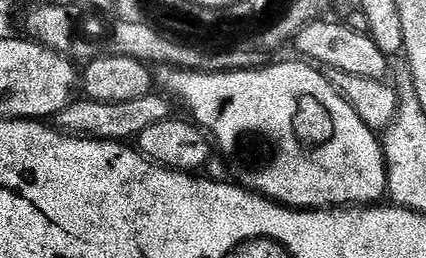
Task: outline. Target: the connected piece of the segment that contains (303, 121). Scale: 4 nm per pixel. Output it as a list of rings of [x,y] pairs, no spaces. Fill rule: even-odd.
[[[305,60],[299,62],[281,62],[278,66],[262,65],[252,70],[226,70],[224,72],[202,72],[199,70],[178,70],[165,68],[159,74],[159,86],[170,99],[185,98],[189,104],[192,121],[196,122],[202,130],[211,135],[212,141],[219,149],[220,157],[228,162],[229,173],[235,179],[236,185],[243,186],[253,194],[261,194],[272,202],[283,206],[293,207],[294,204],[328,204],[330,208],[348,208],[351,206],[368,206],[377,204],[386,197],[388,172],[385,167],[384,148],[382,139],[378,137],[371,127],[360,119],[359,113],[332,85],[328,77],[316,65]]]

